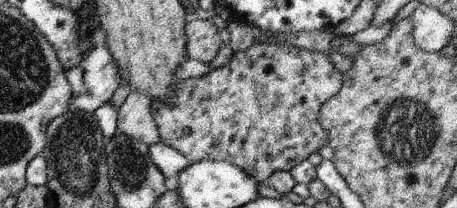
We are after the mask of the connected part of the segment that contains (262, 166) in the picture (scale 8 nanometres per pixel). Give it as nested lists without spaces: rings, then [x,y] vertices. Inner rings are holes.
[[[261,42],[254,43],[251,47],[245,51],[237,51],[233,54],[230,62],[219,67],[205,76],[199,78],[188,78],[179,80],[175,84],[176,88],[172,91],[172,95],[165,101],[153,101],[151,105],[151,112],[155,122],[158,126],[160,140],[165,144],[176,148],[192,165],[201,161],[227,161],[232,165],[242,167],[244,171],[253,175],[258,182],[267,182],[275,172],[278,171],[290,171],[301,164],[303,161],[309,158],[313,152],[325,145],[328,145],[330,141],[328,139],[328,132],[321,123],[322,106],[324,103],[333,98],[337,93],[342,90],[343,75],[344,73],[333,65],[330,54],[322,53],[321,51],[310,51],[303,47],[296,47],[293,45],[273,43],[273,42]]]

